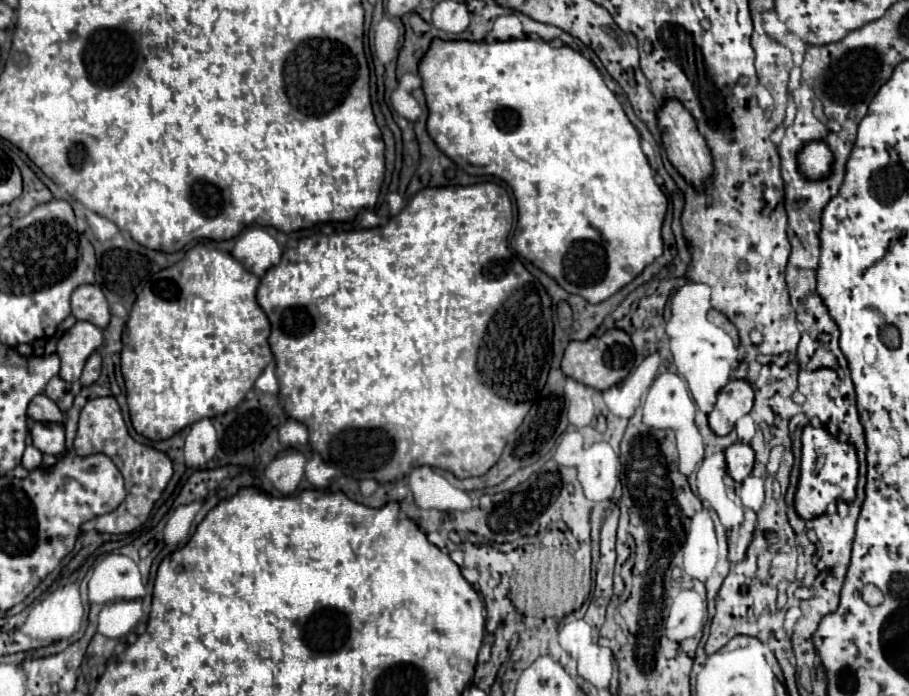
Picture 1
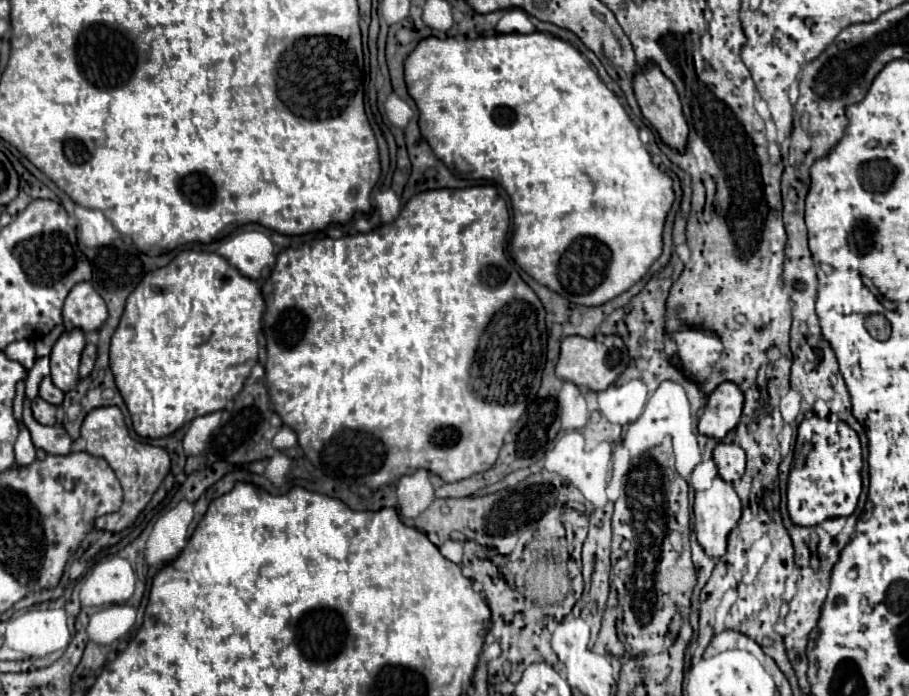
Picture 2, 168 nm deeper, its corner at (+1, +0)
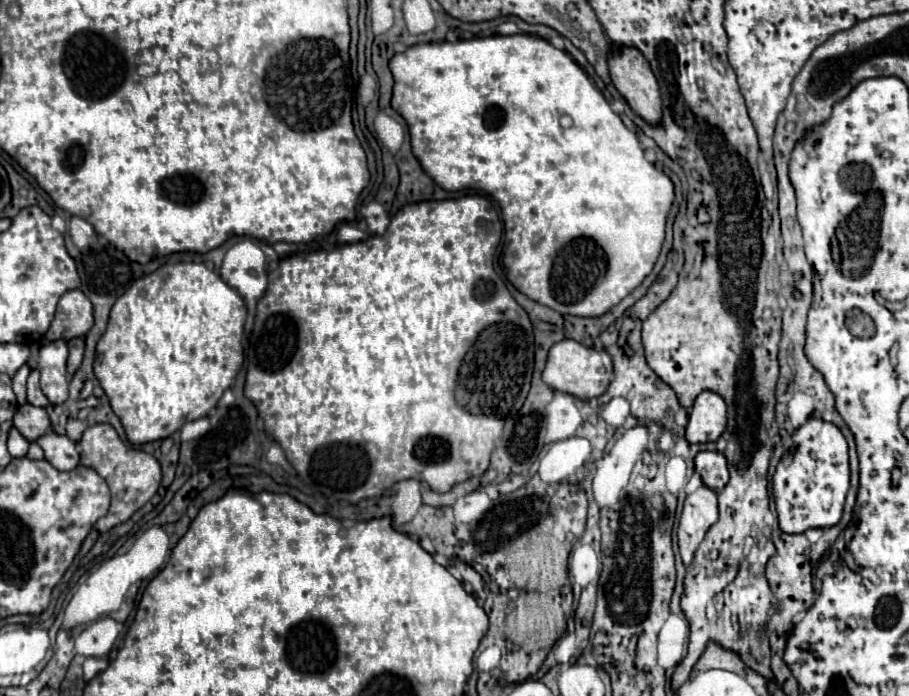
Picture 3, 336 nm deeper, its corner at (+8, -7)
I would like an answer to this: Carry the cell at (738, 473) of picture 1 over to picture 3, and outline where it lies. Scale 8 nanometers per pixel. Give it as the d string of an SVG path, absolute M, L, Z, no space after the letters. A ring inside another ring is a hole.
M700 451L694 459L696 471L700 473L704 485L714 491L722 491L728 483L728 463L726 457L718 451Z

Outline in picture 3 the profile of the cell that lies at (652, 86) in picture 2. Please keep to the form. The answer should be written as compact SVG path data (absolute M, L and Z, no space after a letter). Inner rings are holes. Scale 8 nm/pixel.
M618 47L610 51L610 77L614 87L620 91L620 95L628 101L630 109L640 115L646 123L658 127L662 123L662 97L660 97L660 87L658 81L648 65L648 61L644 59L644 55L638 49L632 47Z

